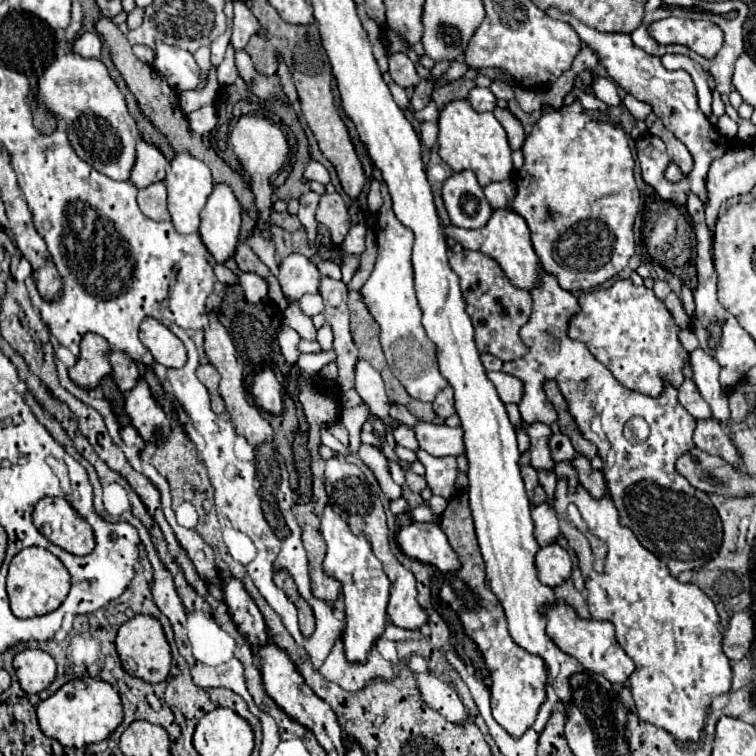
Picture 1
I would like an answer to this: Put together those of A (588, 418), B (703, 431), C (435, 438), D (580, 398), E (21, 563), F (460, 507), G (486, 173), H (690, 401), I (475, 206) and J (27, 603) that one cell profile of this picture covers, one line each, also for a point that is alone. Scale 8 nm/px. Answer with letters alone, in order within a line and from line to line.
A D
B
C
E J
F
G
H
I

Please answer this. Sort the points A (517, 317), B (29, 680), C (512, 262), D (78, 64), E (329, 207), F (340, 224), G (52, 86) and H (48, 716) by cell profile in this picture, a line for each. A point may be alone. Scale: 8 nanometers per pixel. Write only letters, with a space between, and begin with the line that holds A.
A
B
C
D G
E F
H

